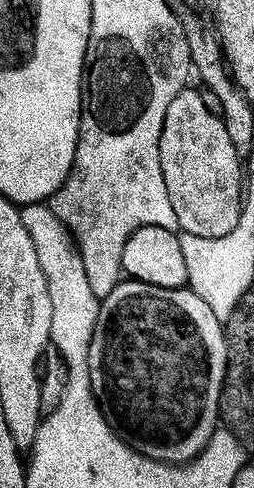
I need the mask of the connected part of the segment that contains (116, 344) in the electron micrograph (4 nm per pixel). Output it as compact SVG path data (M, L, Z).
M122 280L103 298L88 353L90 384L100 410L132 449L156 462L183 464L203 452L218 428L220 392L228 370L228 340L222 319L189 288L162 288Z

